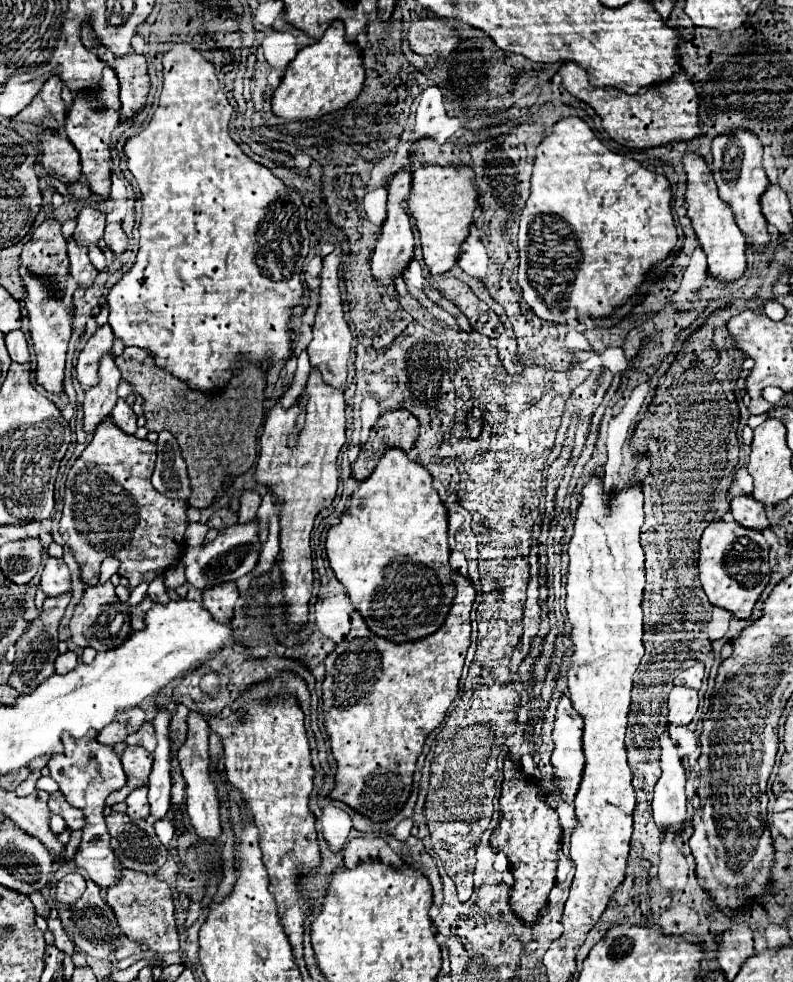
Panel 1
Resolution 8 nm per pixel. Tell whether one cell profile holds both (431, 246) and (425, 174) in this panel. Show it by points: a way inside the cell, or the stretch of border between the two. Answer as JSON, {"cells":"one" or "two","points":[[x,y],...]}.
{"cells":"one","points":[[432,211]]}

